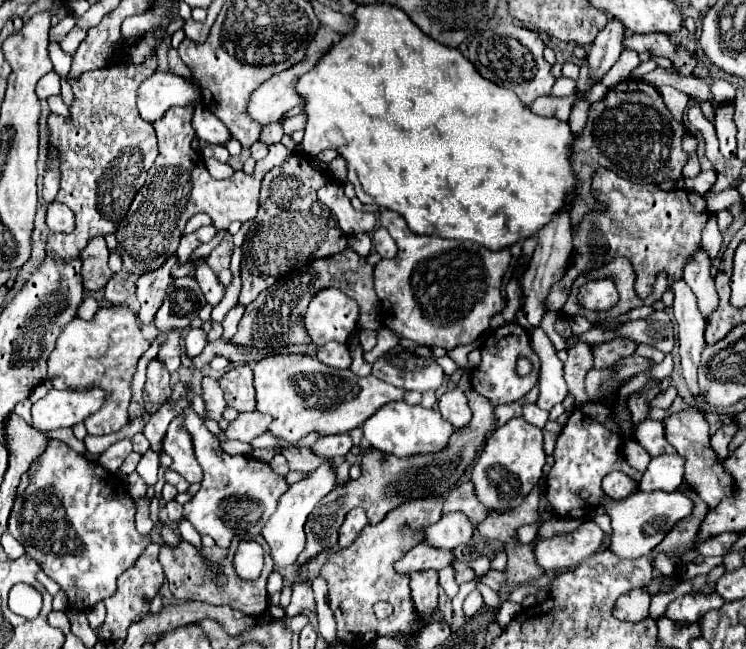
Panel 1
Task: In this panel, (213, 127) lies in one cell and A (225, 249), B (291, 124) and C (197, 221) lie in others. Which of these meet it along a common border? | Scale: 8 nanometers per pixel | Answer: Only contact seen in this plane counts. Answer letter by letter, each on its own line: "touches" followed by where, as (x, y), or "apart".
A: apart
B: apart
C: apart

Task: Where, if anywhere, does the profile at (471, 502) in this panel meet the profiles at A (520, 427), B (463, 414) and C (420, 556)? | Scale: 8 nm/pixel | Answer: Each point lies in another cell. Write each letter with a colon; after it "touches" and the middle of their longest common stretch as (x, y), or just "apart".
A: touches (478, 497)
B: apart
C: apart

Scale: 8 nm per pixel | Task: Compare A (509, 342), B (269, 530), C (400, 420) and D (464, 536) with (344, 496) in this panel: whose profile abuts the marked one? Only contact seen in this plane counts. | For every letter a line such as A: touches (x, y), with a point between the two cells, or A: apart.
A: touches (487, 399)
B: touches (306, 520)
C: touches (417, 453)
D: apart

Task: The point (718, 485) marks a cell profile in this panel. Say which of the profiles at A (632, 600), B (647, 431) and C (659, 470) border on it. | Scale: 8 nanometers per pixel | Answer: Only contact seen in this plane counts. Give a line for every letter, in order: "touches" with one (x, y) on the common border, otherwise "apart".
A: apart
B: touches (667, 439)
C: touches (683, 467)

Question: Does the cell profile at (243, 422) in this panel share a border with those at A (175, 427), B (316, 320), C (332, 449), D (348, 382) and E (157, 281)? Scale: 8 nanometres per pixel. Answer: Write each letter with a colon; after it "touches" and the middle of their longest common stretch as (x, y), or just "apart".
A: apart
B: apart
C: apart
D: touches (267, 416)
E: apart

